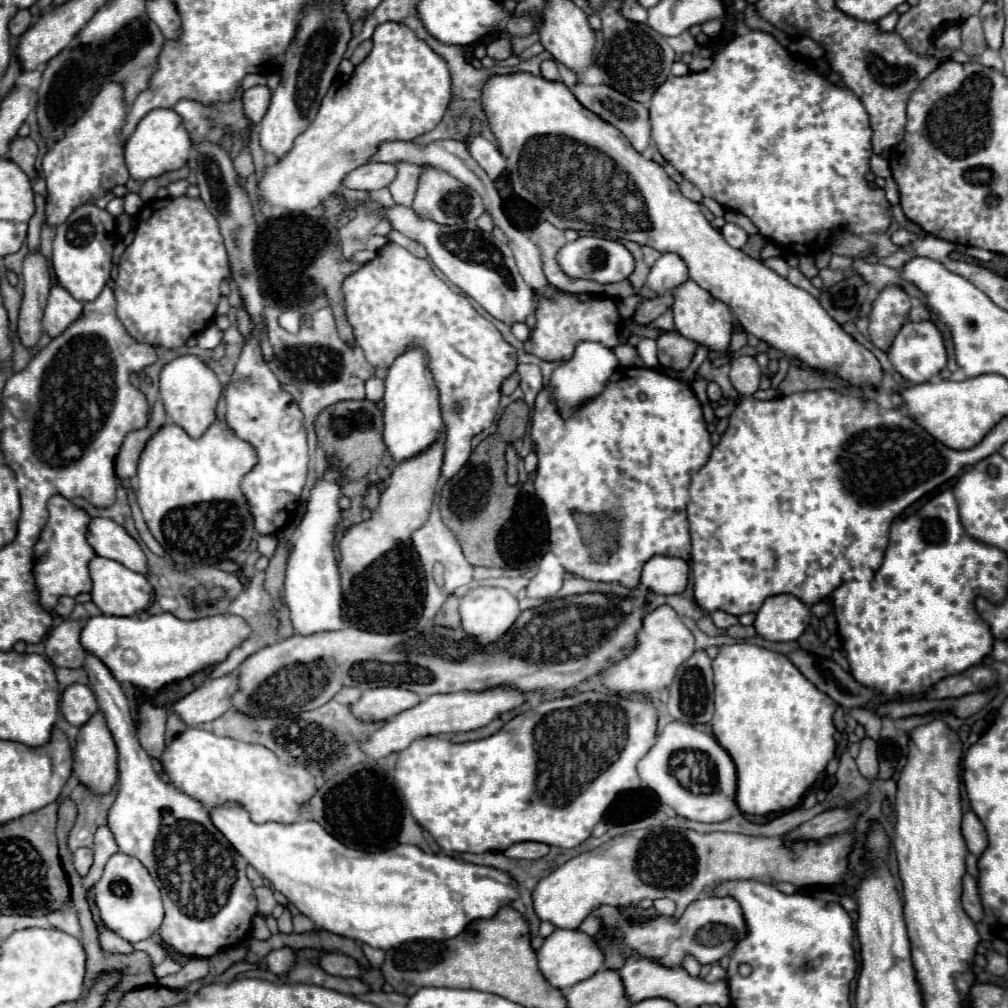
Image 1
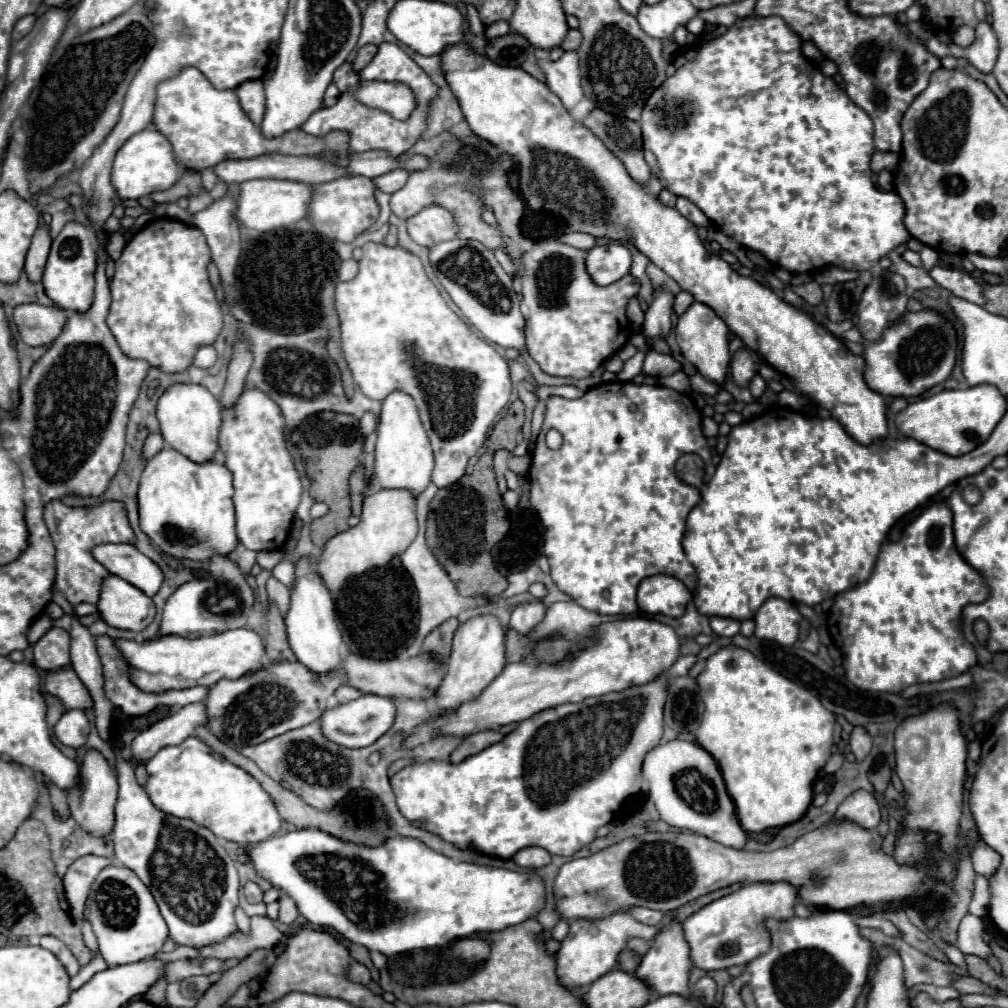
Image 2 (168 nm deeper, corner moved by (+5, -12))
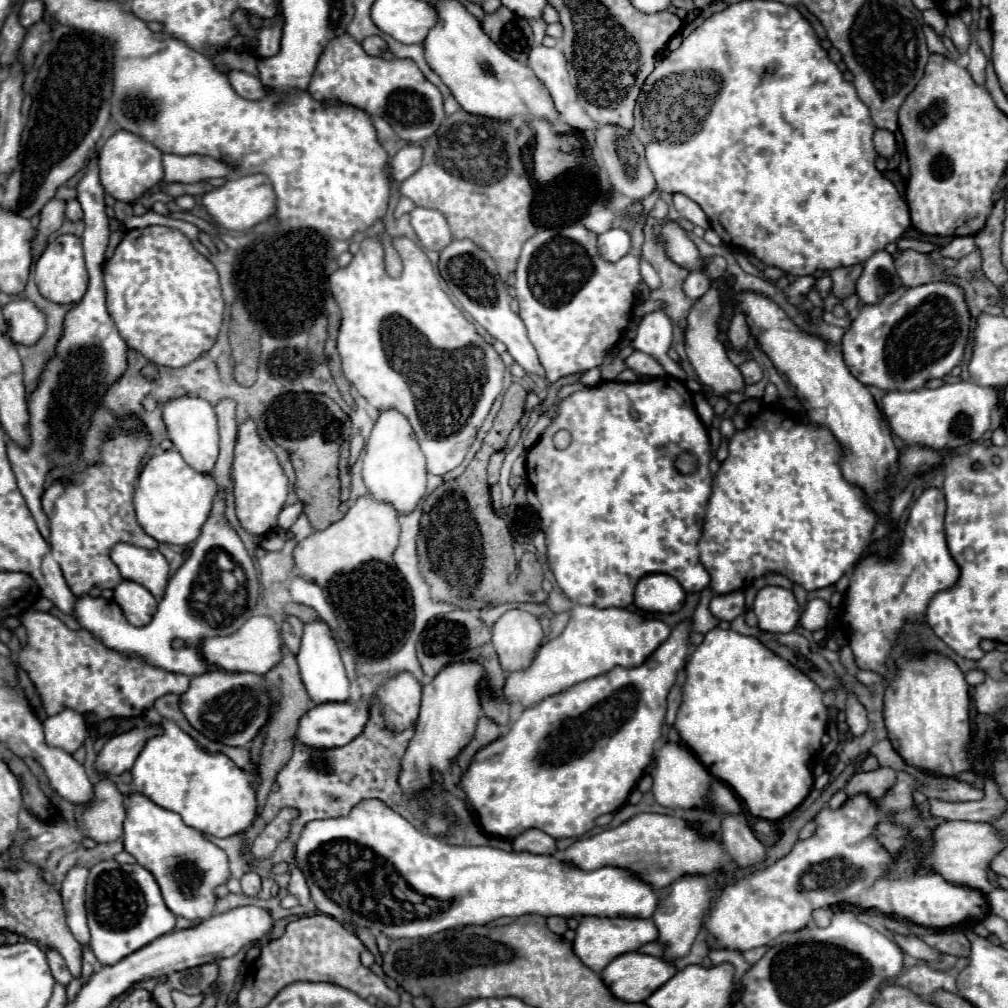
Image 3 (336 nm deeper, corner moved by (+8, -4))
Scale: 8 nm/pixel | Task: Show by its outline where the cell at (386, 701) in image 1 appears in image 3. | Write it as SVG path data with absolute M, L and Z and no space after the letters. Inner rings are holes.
M360 698L360 700L348 700L348 702L324 702L308 710L300 718L300 726L296 730L296 738L312 748L338 748L348 742L352 742L356 736L360 736L366 728L370 716L370 700Z

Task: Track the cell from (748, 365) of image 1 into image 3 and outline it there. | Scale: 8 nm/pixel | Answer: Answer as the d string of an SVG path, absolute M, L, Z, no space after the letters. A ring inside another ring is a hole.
M734 316L732 324L728 328L728 340L730 340L732 348L736 352L742 352L746 348L746 344L748 344L748 336L750 334L748 334L748 326L746 326L744 316Z

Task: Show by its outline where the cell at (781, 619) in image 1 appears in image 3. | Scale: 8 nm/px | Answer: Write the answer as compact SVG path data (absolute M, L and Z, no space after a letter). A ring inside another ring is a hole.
M764 586L756 594L754 614L764 632L792 632L800 618L800 606L790 590Z

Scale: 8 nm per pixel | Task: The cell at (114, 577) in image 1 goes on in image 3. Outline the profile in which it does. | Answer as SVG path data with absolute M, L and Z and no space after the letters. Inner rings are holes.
M122 580L114 588L114 602L122 608L126 620L134 626L144 626L152 620L152 614L156 612L158 600L140 584L132 580Z

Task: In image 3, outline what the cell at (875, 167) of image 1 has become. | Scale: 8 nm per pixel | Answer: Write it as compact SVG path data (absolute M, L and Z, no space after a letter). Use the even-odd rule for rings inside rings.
M876 130L874 132L874 148L878 152L878 156L890 160L896 154L896 142L894 142L894 134L892 132L884 132L884 130Z

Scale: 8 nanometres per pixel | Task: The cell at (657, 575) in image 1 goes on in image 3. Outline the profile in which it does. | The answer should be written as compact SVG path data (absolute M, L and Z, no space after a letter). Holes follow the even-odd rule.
M646 574L636 584L634 604L646 612L678 612L686 592L680 582L668 574Z

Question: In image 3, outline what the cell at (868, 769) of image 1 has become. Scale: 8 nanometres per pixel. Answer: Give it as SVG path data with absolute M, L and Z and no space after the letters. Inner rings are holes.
M848 694L848 702L846 702L846 722L850 726L852 736L862 736L868 730L868 718L866 718L866 710L864 706L856 700L854 694Z

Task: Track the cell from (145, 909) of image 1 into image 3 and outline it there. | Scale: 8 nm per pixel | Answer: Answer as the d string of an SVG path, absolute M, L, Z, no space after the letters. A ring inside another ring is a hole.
M114 860L94 864L86 884L86 910L90 946L100 964L116 964L158 936L170 934L176 924L176 918L168 912L160 896L156 880L152 880L152 874L146 868L140 868L140 864L118 864Z

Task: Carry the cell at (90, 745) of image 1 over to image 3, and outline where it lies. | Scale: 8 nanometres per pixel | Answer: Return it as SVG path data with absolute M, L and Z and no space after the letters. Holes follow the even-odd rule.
M102 776L94 784L94 798L74 806L74 818L84 836L96 842L112 842L122 836L124 796L108 776Z

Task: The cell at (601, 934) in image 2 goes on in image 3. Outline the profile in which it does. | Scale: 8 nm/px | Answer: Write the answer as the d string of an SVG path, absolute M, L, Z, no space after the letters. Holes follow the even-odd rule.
M582 916L576 928L576 938L572 942L574 954L596 974L602 972L616 956L634 952L642 944L654 942L658 938L658 930L652 918L600 918L600 916Z

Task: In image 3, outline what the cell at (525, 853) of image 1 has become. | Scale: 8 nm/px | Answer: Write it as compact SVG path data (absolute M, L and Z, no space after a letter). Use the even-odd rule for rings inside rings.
M536 828L520 834L516 840L512 840L512 846L516 852L532 852L532 854L554 854L556 852L556 840L552 840L552 836Z

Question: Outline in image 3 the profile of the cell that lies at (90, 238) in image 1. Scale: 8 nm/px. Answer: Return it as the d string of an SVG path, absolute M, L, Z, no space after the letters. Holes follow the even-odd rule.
M62 234L56 240L52 240L48 244L48 248L44 250L44 254L36 262L34 280L38 284L40 294L56 304L80 302L88 288L88 272L86 272L86 264L84 264L82 240L74 234Z

